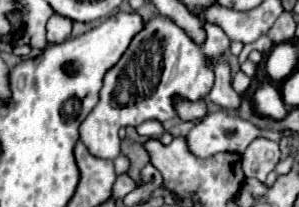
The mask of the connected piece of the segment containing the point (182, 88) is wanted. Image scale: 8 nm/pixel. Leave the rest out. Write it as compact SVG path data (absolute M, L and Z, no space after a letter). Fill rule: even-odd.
M163 16L145 22L145 28L133 38L123 58L105 74L97 106L79 126L79 140L87 146L89 154L103 160L115 160L121 152L121 140L117 132L123 126L137 126L133 122L159 120L164 131L173 138L189 133L195 122L181 122L177 118L176 111L173 110L173 96L179 94L189 100L205 98L213 88L213 70L205 66L205 56L217 58L219 54L225 54L229 50L229 38L219 26L205 24L205 30L207 42L203 46L197 46L177 24ZM172 118L175 118L175 122L168 122Z

